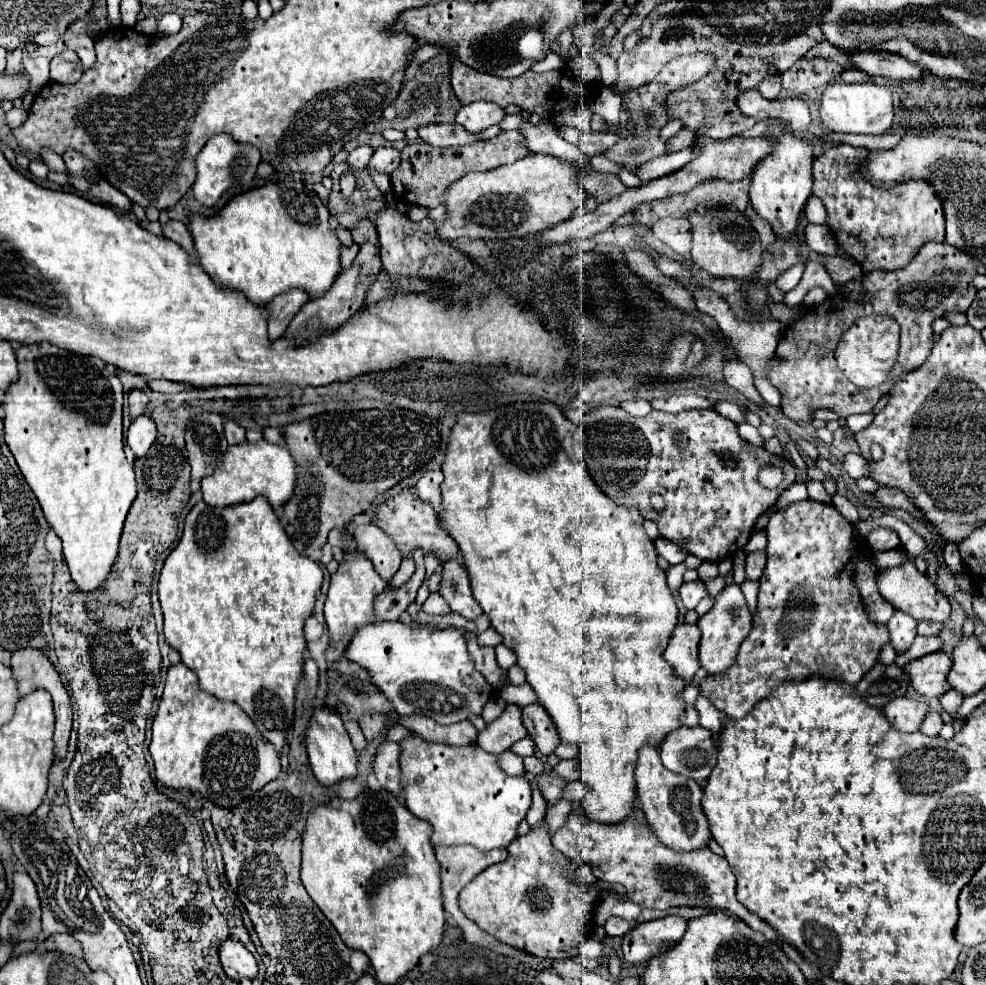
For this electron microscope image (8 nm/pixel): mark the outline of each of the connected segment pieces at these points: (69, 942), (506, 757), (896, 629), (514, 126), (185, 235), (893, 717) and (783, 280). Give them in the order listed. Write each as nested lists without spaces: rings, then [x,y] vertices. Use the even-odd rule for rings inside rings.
[[[69,934],[49,936],[49,938],[45,940],[45,950],[57,950],[57,952],[65,952],[65,954],[83,958],[83,950],[79,948],[79,942],[77,942],[73,936],[69,936]]]
[[[509,750],[499,756],[499,764],[501,764],[501,768],[503,768],[507,774],[511,774],[511,776],[523,776],[523,774],[525,774],[523,758],[517,756],[517,754],[513,754],[513,752],[509,752]]]
[[[895,610],[895,614],[891,616],[891,620],[887,622],[887,628],[891,634],[891,644],[895,646],[897,654],[905,652],[917,636],[917,620],[899,610]]]
[[[521,114],[505,116],[505,118],[499,122],[499,128],[501,128],[501,130],[519,130],[519,126],[521,126],[523,120],[525,120],[525,118],[523,118]]]
[[[169,220],[167,224],[161,226],[163,228],[163,236],[177,242],[179,246],[183,246],[191,256],[195,256],[195,246],[193,246],[193,238],[187,230],[187,226],[181,220]]]
[[[895,698],[885,708],[885,716],[891,726],[901,732],[915,732],[923,724],[923,716],[927,714],[927,702],[913,698]]]
[[[795,264],[795,266],[791,266],[789,270],[785,270],[785,272],[775,280],[775,284],[777,284],[783,292],[793,290],[793,288],[799,284],[801,276],[803,276],[803,268],[805,268],[805,264]]]

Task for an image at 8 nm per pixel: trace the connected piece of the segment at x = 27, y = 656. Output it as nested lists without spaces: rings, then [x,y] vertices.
[[[21,648],[19,652],[13,652],[11,670],[13,670],[13,678],[19,686],[21,696],[25,696],[37,688],[45,688],[53,696],[53,706],[55,706],[55,716],[57,716],[57,722],[55,722],[55,756],[63,758],[67,742],[69,742],[73,710],[71,710],[71,702],[69,702],[69,694],[67,694],[67,690],[59,678],[59,672],[53,668],[53,664],[47,660],[47,656],[37,648]]]

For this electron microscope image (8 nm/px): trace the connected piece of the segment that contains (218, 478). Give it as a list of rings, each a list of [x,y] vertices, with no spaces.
[[[259,440],[255,444],[243,442],[229,446],[229,452],[223,454],[219,468],[215,468],[211,476],[201,480],[201,492],[203,500],[211,506],[231,506],[239,502],[249,502],[255,496],[263,494],[269,498],[269,504],[275,510],[279,510],[291,498],[295,480],[297,480],[295,460],[291,458],[285,446],[277,446],[267,440]]]

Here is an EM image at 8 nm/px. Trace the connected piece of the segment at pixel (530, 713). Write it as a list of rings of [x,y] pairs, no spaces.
[[[539,702],[523,708],[523,724],[533,736],[537,750],[543,756],[553,754],[553,750],[559,746],[559,734],[555,732],[555,724],[551,724],[551,716],[547,716],[547,710]]]

